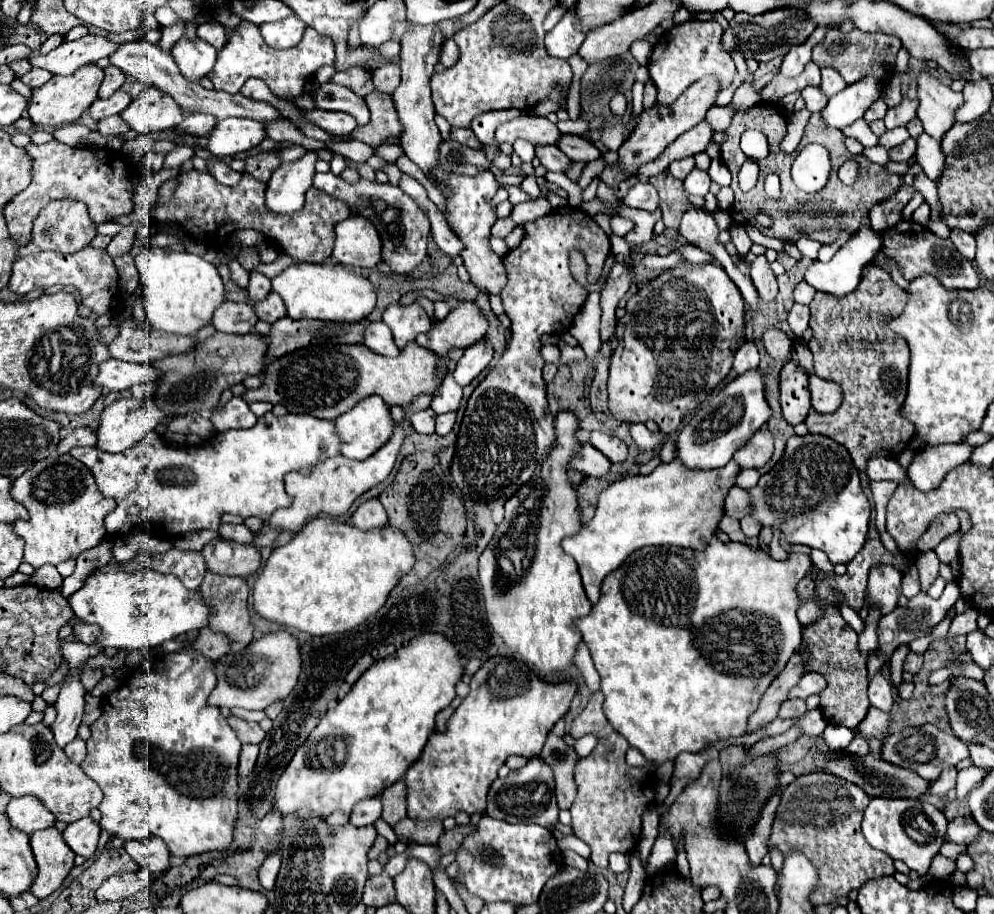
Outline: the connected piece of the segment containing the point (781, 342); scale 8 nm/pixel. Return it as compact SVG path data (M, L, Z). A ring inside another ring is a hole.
M770 325L764 331L762 341L764 341L766 351L772 359L782 359L782 361L794 359L794 341L790 341L776 325Z

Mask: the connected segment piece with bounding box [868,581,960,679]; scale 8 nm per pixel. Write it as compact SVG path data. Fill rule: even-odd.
M952 581L952 583L946 585L946 589L944 589L944 593L940 595L940 599L932 599L932 597L920 593L920 595L912 597L906 607L898 607L898 609L894 609L894 613L888 613L886 617L882 617L882 619L880 619L880 625L878 625L878 639L880 639L878 655L874 655L874 657L870 655L870 657L868 657L868 679L872 679L872 677L880 671L882 663L894 653L894 649L896 649L898 645L910 643L910 641L914 641L914 639L918 639L918 637L928 635L930 629L936 627L936 625L944 619L946 611L948 611L958 599L960 599L958 585L954 585L954 581Z

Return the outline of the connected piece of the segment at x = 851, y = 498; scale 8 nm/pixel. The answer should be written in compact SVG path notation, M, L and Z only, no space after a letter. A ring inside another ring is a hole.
M804 435L804 437L790 437L782 461L766 475L760 477L758 485L750 489L752 495L752 517L760 521L762 525L778 527L786 535L790 543L808 545L812 549L820 549L828 555L832 563L848 563L854 559L854 555L862 549L868 533L868 521L870 521L870 503L860 487L858 469L848 453L848 449L840 443L836 443L830 437L824 435Z

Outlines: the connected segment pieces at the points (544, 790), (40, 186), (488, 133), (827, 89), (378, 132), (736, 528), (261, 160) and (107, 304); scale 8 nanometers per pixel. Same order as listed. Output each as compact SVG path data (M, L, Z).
M540 757L528 759L522 769L510 771L508 777L496 779L488 793L486 815L494 819L506 819L508 823L536 823L552 827L558 821L558 805L554 801L554 773Z
M56 139L50 143L44 143L44 145L28 143L24 149L32 159L32 181L4 209L8 233L10 233L12 241L16 241L16 245L22 247L32 241L34 219L50 201L56 201L56 199L82 201L88 207L90 219L94 223L114 221L122 215L130 215L134 211L136 177L130 171L128 159L120 151L110 149L110 153L108 153L108 149L70 147Z
M508 109L508 111L500 111L500 113L484 113L482 117L476 117L472 121L472 131L476 133L476 137L484 143L484 145L496 145L496 139L494 139L494 131L500 123L508 121L508 119L514 119L522 115L518 109Z
M822 67L822 85L820 89L832 97L836 95L838 91L842 91L846 87L846 81L840 77L840 73L834 69L834 67Z
M372 91L366 95L368 109L372 113L372 119L368 125L358 125L354 133L350 133L350 139L364 141L372 147L378 147L382 139L392 135L402 135L402 123L398 119L398 113L394 109L394 101L388 93Z
M724 515L719 523L718 528L724 531L731 541L742 541L746 545L752 545L752 547L758 547L757 537L746 537L740 527L740 522L730 516Z
M264 151L264 153L258 153L256 157L248 157L246 159L244 173L252 173L260 181L268 183L272 171L276 171L278 167L280 167L280 155L278 155L278 151Z
M86 247L86 249L80 249L72 255L62 255L62 253L54 253L54 251L40 251L40 253L26 255L26 257L20 257L18 261L14 261L12 277L8 283L8 287L14 293L26 295L32 289L52 287L52 285L74 285L82 297L82 303L86 307L90 307L96 315L120 311L118 309L118 305L120 305L118 271L116 271L114 259L104 249Z

